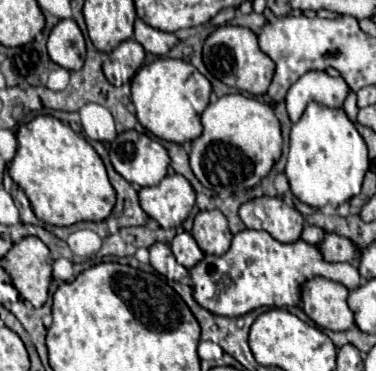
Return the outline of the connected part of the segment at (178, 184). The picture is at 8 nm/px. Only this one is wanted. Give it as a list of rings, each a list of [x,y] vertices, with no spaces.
[[[166,176],[160,184],[138,192],[142,210],[162,228],[178,228],[190,214],[196,202],[192,184],[180,176]]]

